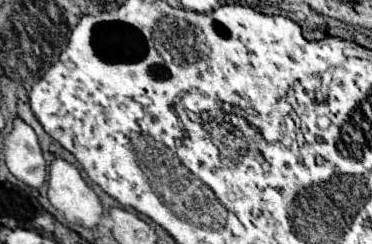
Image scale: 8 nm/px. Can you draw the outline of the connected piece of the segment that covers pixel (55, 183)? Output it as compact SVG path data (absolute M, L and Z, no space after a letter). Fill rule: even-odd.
M56 158L50 166L48 200L70 224L84 228L96 228L104 212L100 198L84 182L78 168L62 158Z

